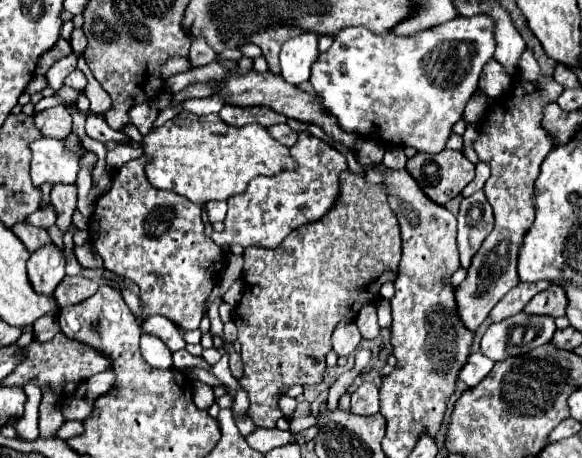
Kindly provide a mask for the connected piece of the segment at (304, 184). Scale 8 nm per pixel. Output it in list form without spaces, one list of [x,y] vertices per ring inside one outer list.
[[[302,131],[298,143],[290,149],[290,155],[300,163],[296,171],[282,171],[274,177],[256,177],[248,191],[228,199],[226,229],[222,233],[212,233],[216,245],[226,247],[238,243],[242,247],[278,247],[290,231],[296,227],[318,221],[324,217],[338,197],[338,177],[348,169],[346,157],[332,149],[328,143],[316,139],[308,131]]]

